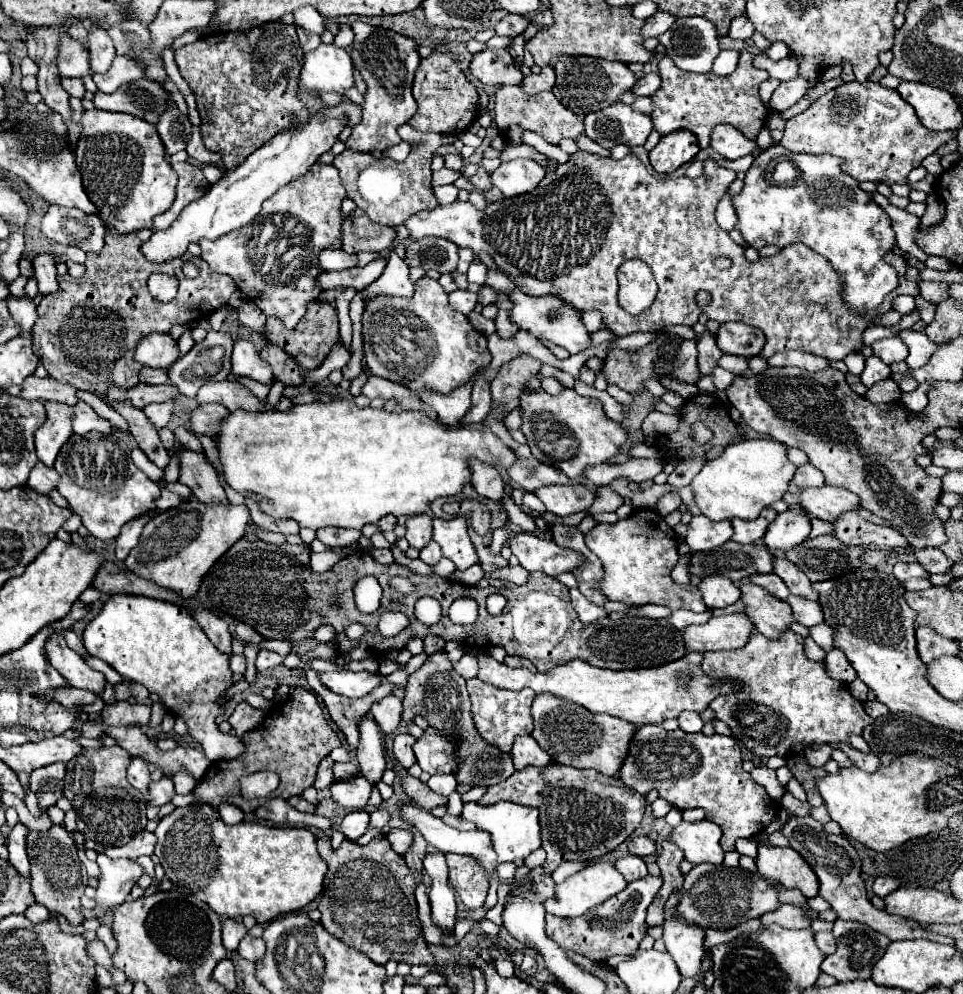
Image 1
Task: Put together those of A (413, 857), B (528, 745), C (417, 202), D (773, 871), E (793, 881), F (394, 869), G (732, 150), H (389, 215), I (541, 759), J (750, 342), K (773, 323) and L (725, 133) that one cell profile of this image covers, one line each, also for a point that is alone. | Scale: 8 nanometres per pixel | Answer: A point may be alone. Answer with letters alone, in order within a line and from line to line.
A
B I
C H
D E
F
G L
J
K

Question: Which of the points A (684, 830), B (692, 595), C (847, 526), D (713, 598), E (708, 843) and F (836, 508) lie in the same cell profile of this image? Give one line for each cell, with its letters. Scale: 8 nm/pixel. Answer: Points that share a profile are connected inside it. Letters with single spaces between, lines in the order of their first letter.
A E
B
C
D
F

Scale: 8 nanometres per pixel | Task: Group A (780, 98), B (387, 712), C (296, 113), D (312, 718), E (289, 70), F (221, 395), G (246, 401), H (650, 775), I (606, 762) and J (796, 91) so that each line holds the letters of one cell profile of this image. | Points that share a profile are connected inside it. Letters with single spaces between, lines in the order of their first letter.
A J
B
C E
D
F G
H
I

